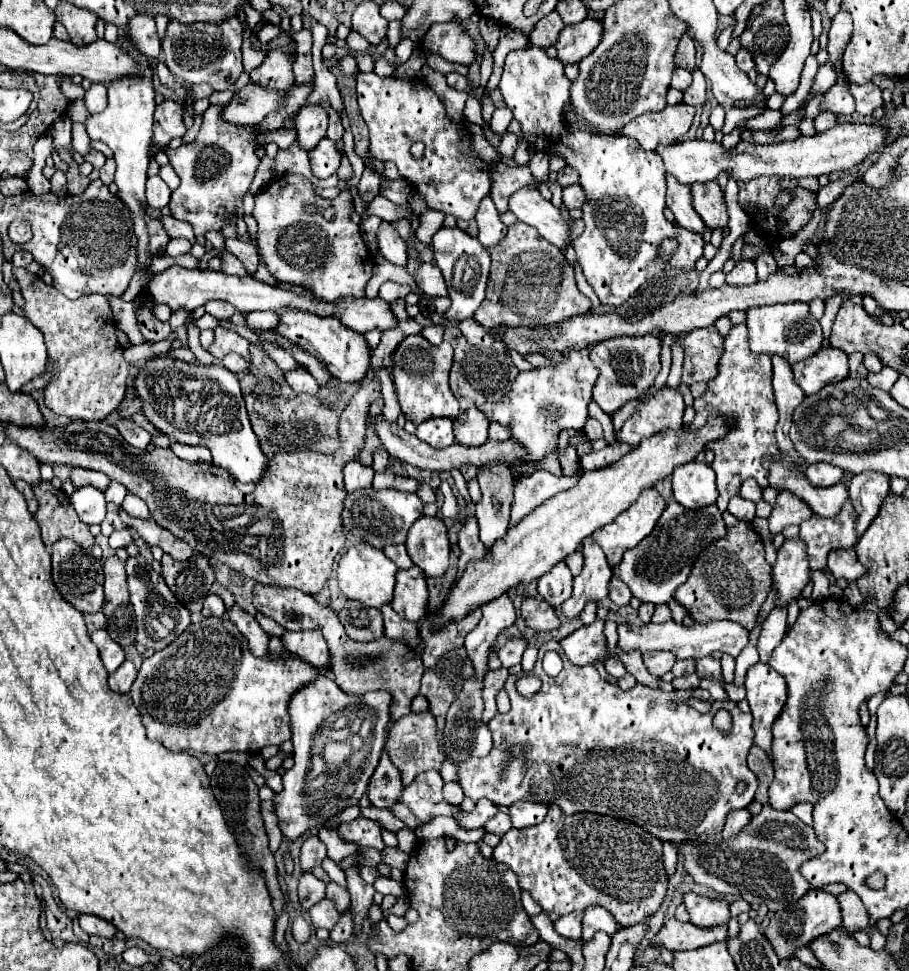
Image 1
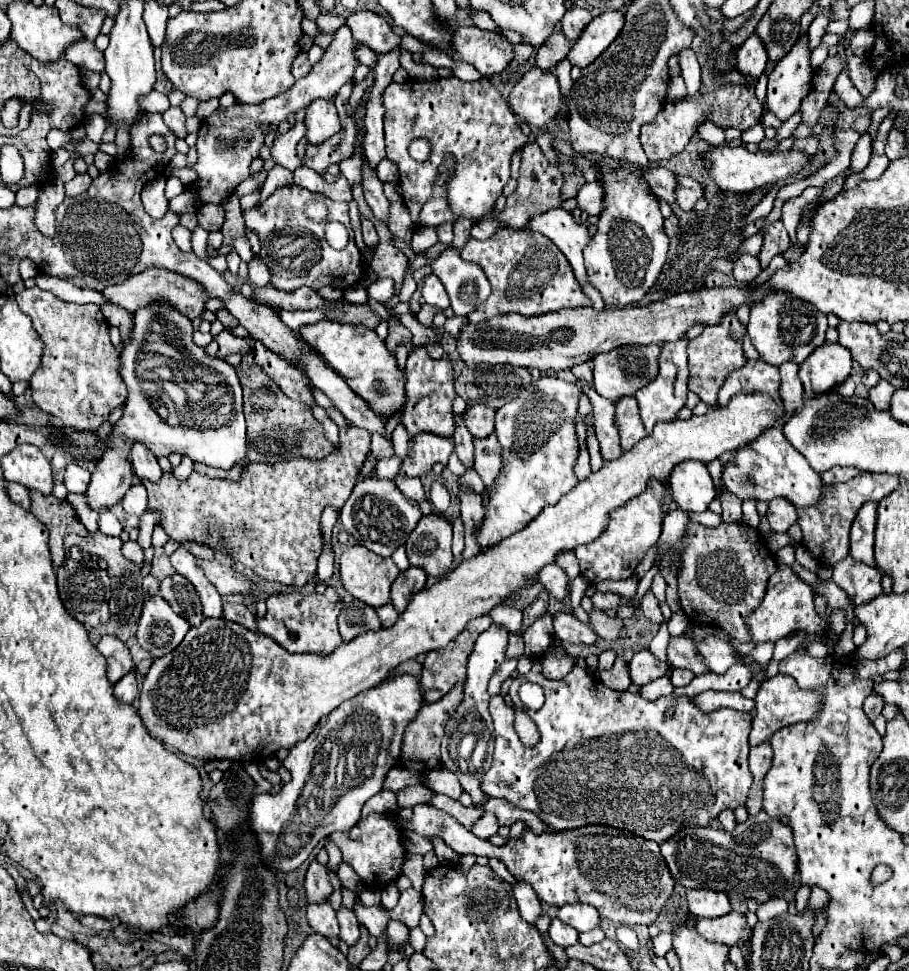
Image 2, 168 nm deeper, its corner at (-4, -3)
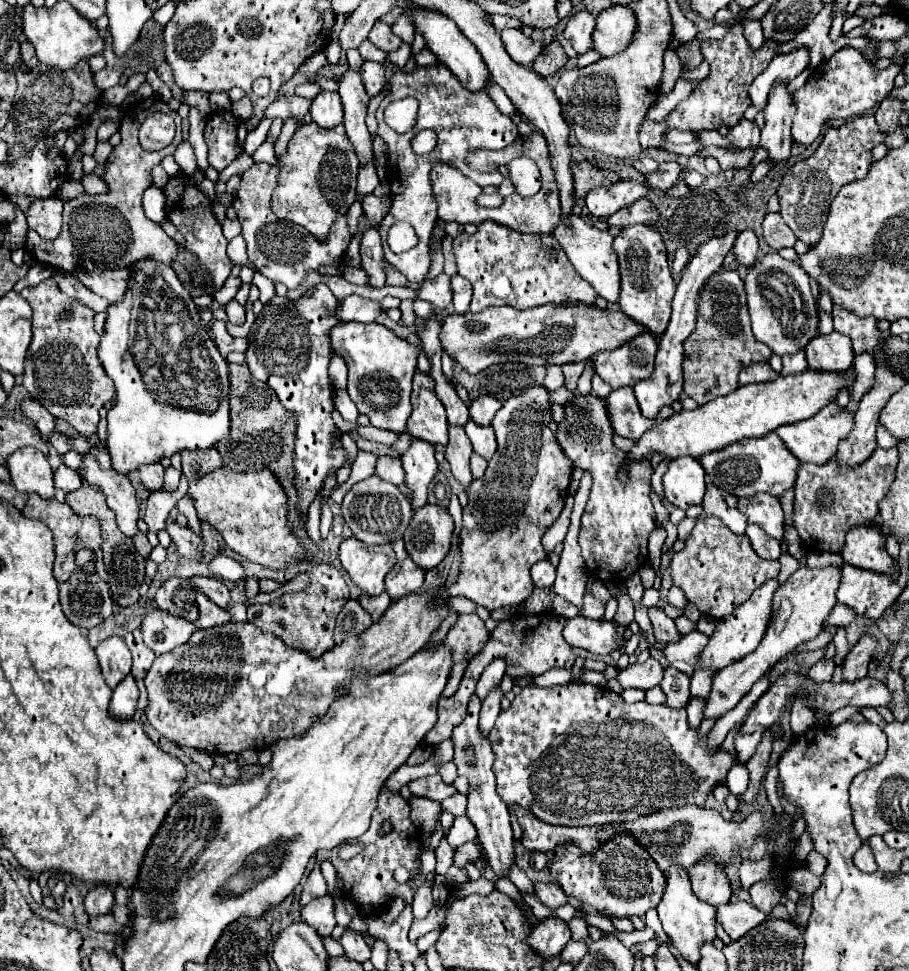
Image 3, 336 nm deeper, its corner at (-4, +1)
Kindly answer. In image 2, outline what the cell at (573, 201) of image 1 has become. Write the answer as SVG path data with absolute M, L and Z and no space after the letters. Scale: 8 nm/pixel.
M599 182L585 184L577 196L579 208L589 212L591 216L599 216L603 212L603 200L605 200L605 190L603 190L603 184Z

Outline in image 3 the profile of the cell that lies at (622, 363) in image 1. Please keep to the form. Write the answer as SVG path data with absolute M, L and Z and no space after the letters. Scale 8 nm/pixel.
M645 332L625 342L621 348L601 352L595 356L595 372L613 390L621 386L635 386L653 372L657 342L653 334Z

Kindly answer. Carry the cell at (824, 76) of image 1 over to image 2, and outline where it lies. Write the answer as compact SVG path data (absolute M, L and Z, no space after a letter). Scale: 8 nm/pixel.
M797 112L795 116L791 116L791 120L787 120L785 124L781 124L781 126L777 128L775 142L781 142L781 140L789 138L789 136L791 136L791 132L793 132L793 130L799 126L799 122L801 122L801 112Z

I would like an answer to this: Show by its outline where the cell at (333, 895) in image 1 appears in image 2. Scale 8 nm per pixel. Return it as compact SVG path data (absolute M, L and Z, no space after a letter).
M341 908L337 912L337 920L339 920L339 926L341 926L341 932L339 932L339 940L345 942L347 946L353 946L357 944L361 932L359 932L359 922L353 914L353 910L347 910L347 908Z

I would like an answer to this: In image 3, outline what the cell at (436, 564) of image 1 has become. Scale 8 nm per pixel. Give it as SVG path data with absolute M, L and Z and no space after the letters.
M425 504L415 510L413 524L405 530L405 548L423 570L435 568L451 548L453 518L439 504Z

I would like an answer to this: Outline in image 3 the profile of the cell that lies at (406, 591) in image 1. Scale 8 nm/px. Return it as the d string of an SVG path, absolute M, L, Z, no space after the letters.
M407 556L403 562L397 562L395 568L389 570L385 578L385 590L391 596L391 600L397 602L401 596L421 590L423 580L425 580L425 570L417 568L417 564L413 564L413 560L409 560Z

